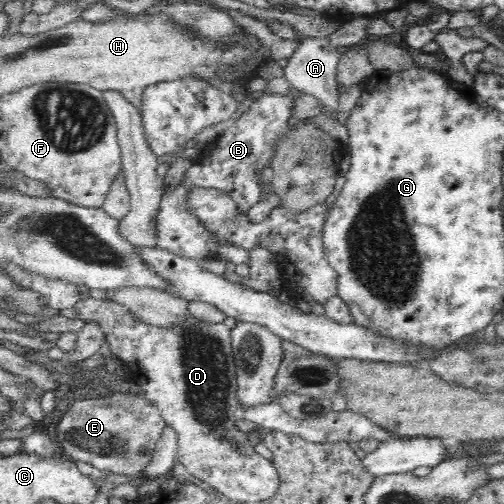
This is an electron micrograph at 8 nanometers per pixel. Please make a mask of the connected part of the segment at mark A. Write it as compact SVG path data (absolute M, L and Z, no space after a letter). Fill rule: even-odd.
M308 36L298 40L294 54L288 59L285 67L285 78L302 93L314 95L322 101L324 112L322 114L334 118L333 112L338 108L337 68L342 49L334 46L328 38L317 39Z

